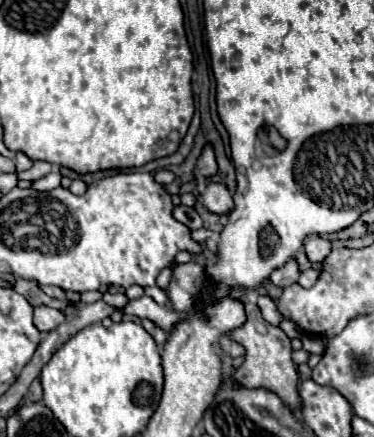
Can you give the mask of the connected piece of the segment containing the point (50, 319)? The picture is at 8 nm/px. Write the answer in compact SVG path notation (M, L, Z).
M35 307L35 315L33 315L33 323L35 327L41 331L41 333L47 333L51 329L55 329L61 321L63 321L63 313L57 311L57 309L51 309L51 307Z

